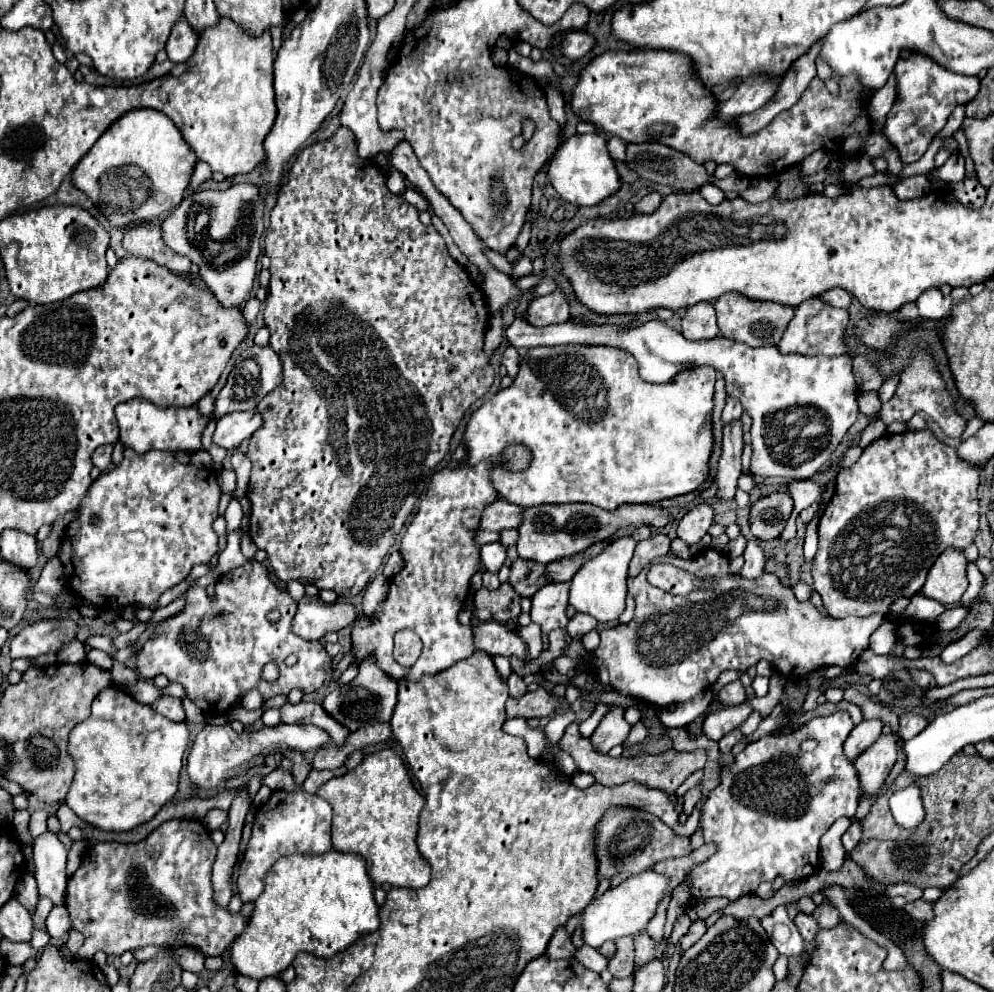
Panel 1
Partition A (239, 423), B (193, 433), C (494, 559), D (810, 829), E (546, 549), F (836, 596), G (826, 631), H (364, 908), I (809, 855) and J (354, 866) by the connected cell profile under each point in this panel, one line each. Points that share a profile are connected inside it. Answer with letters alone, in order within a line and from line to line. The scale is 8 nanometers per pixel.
A
B
C
D I
E
F
G
H J

